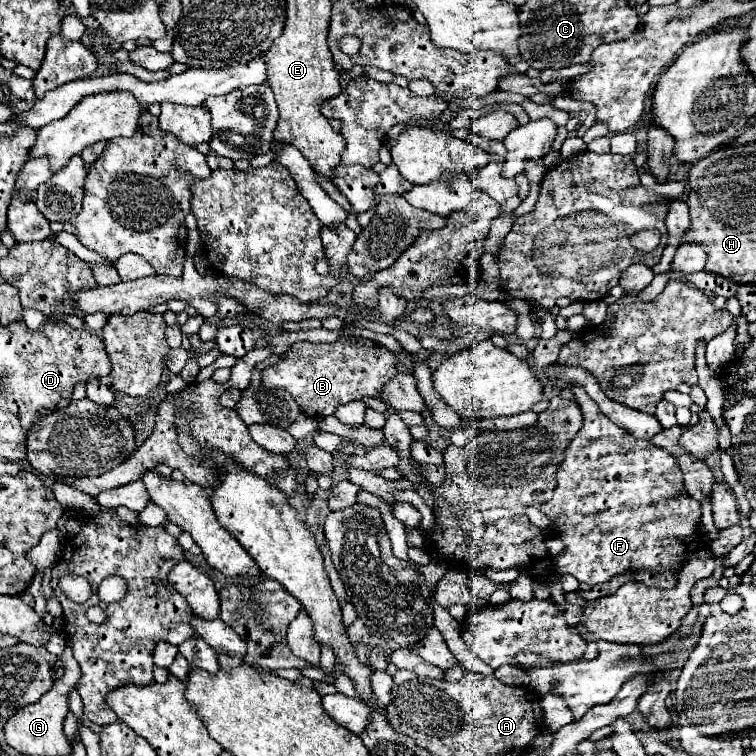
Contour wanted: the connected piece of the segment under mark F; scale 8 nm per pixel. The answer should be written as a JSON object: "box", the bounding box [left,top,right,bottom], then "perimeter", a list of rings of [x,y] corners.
{"box":[542,385,700,585],"perimeter":[[[578,385],[572,389],[572,395],[578,405],[582,405],[584,425],[568,445],[566,459],[556,473],[558,487],[554,489],[554,499],[548,505],[542,505],[542,511],[558,527],[558,535],[566,545],[566,551],[552,559],[556,573],[568,573],[580,583],[598,585],[626,571],[680,571],[680,567],[684,567],[690,559],[690,551],[676,553],[676,533],[686,533],[686,517],[692,517],[688,519],[688,531],[698,529],[696,517],[700,517],[700,503],[690,495],[680,493],[684,481],[674,457],[664,449],[656,449],[652,445],[644,447],[644,441],[624,433],[618,425],[612,425],[612,421],[600,413],[598,405]]]}

